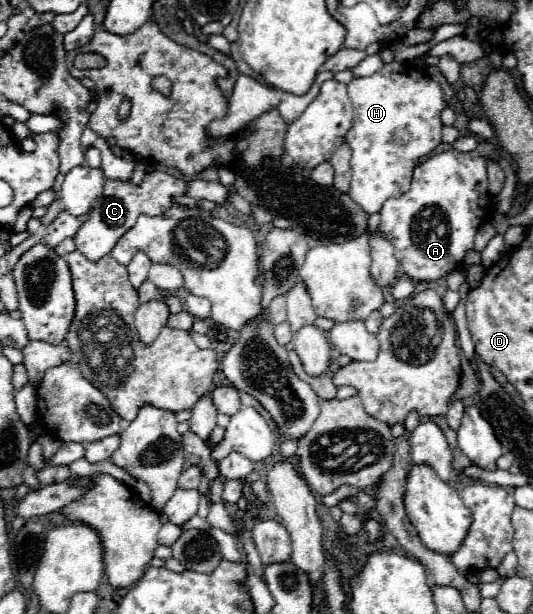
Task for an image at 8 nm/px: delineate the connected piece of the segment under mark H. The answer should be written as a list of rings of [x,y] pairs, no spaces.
[[[400,62],[384,64],[368,78],[354,78],[348,84],[348,94],[354,104],[354,122],[346,134],[352,148],[352,186],[348,194],[364,212],[376,214],[384,200],[400,198],[410,190],[418,160],[442,142],[440,112],[446,102],[438,82]]]

